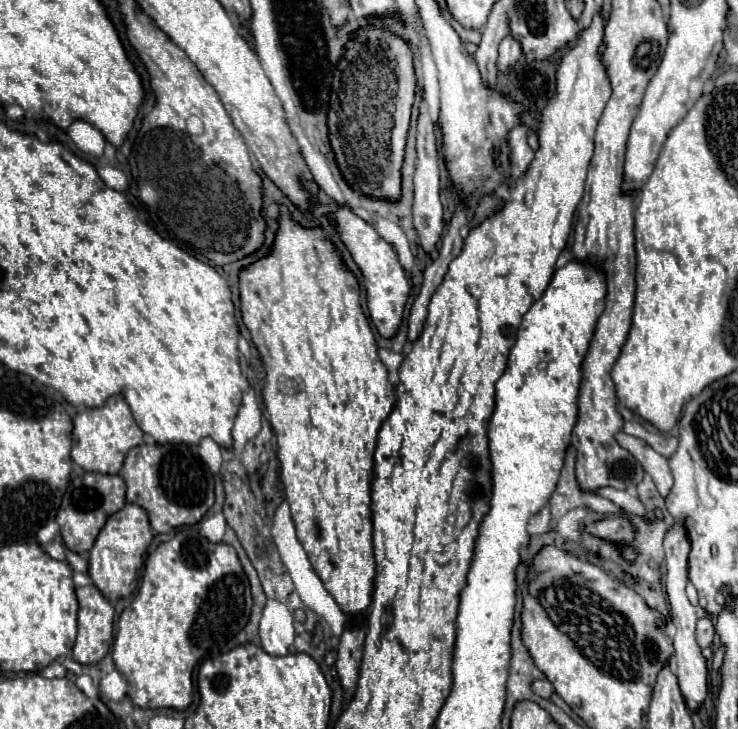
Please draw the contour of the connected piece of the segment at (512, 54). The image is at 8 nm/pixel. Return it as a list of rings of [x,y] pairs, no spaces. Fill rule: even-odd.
[[[506,36],[502,42],[500,42],[500,58],[498,58],[498,70],[500,72],[506,72],[510,70],[518,58],[522,56],[522,48],[520,48],[520,42],[514,40],[512,36]]]

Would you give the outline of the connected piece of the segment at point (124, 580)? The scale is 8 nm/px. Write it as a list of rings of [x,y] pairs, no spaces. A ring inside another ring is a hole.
[[[126,502],[126,506],[120,512],[112,514],[106,520],[104,528],[100,530],[90,550],[90,560],[88,560],[88,576],[92,578],[94,586],[102,592],[106,600],[114,602],[118,598],[130,596],[136,590],[144,564],[144,554],[150,542],[152,542],[152,530],[148,514],[138,504]]]

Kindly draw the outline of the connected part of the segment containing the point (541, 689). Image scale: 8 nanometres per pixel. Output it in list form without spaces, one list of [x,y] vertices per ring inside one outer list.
[[[534,680],[532,682],[532,692],[538,694],[538,696],[542,696],[542,698],[550,698],[550,694],[554,692],[554,688],[552,688],[552,684],[548,680]]]

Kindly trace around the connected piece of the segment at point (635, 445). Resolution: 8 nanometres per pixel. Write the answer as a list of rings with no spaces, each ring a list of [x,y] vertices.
[[[618,432],[616,440],[618,440],[618,444],[622,448],[626,448],[642,464],[644,472],[652,476],[652,480],[654,480],[660,496],[666,498],[668,492],[670,492],[670,488],[672,488],[672,474],[670,474],[666,458],[662,454],[658,454],[652,446],[648,446],[644,440],[636,438],[636,436]]]

